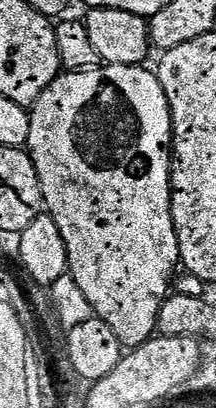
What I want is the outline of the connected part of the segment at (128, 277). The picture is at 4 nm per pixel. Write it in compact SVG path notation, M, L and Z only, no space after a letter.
M104 65L92 73L59 74L58 78L44 89L44 93L30 111L32 133L28 133L26 147L30 152L30 160L36 165L36 173L42 186L42 202L45 214L51 215L60 229L60 237L64 237L64 245L68 249L68 274L80 285L80 293L88 297L91 312L97 318L112 325L112 333L120 337L123 348L133 349L148 342L155 334L158 325L158 314L162 303L172 291L172 280L180 267L178 258L178 238L172 221L172 205L170 204L170 168L172 166L172 144L174 130L168 97L164 97L164 89L160 85L157 74L153 70L145 71L145 66L129 67L128 65Z

